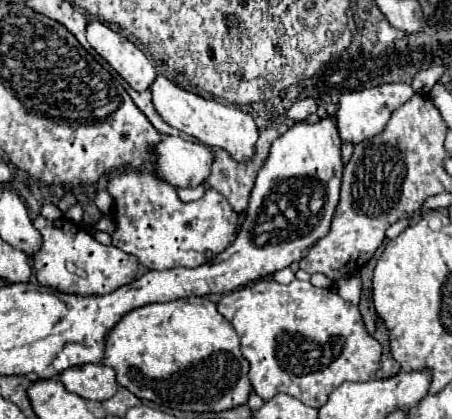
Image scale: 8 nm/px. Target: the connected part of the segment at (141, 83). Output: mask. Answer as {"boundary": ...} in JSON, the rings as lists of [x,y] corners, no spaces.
{"boundary":[[[100,21],[88,23],[88,43],[134,91],[146,91],[150,83],[154,83],[156,69],[152,61],[132,41],[114,33]]]}

